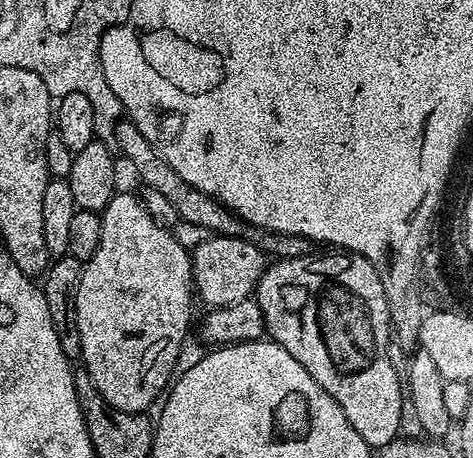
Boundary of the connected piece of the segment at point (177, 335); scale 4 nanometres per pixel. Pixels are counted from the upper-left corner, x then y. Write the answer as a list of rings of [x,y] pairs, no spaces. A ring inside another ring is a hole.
[[[136,193],[114,194],[100,215],[99,248],[95,248],[95,256],[82,265],[79,292],[75,296],[81,337],[80,361],[107,404],[123,412],[139,414],[148,411],[148,406],[166,393],[178,369],[177,357],[181,354],[181,345],[189,334],[189,321],[193,318],[193,259],[173,230],[165,230],[151,220],[151,212],[147,212]]]

